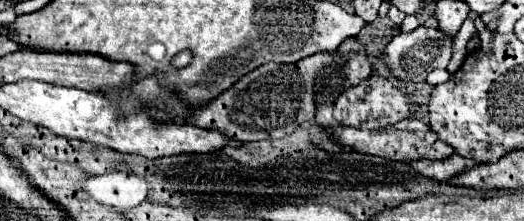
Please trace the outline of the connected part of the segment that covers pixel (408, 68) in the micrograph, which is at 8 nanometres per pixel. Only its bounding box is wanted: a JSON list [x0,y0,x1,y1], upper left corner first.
[384,27,452,83]

